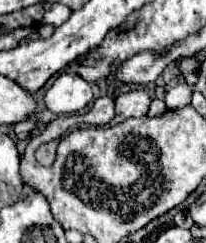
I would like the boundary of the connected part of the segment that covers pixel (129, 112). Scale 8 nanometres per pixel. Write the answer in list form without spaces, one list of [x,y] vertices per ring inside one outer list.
[[[143,89],[123,93],[123,95],[119,95],[115,99],[117,115],[115,115],[113,123],[121,123],[121,121],[125,121],[129,117],[143,117],[143,115],[147,115],[149,105],[151,105],[151,97]]]

